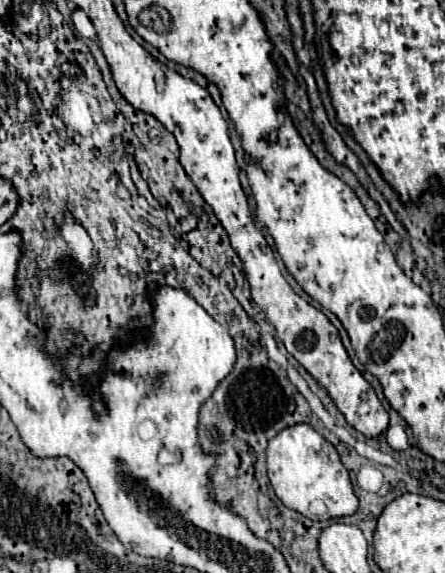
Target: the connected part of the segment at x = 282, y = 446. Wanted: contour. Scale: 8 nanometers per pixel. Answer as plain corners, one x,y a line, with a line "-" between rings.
300,423
282,429
268,441
268,477
278,499
288,507
312,521
328,521
332,517
352,515
358,509
350,475
340,463
340,457
332,443
328,443
310,425

